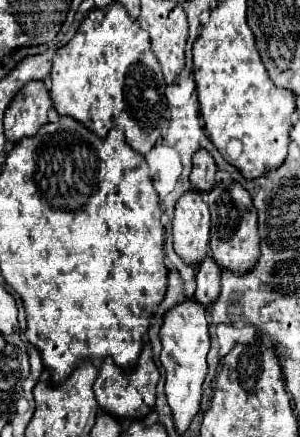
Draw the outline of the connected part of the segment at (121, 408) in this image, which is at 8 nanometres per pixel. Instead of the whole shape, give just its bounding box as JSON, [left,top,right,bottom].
[95,343,159,419]

